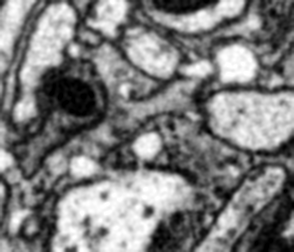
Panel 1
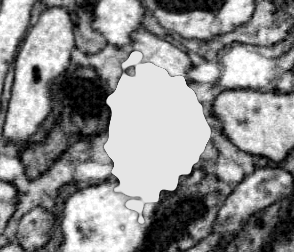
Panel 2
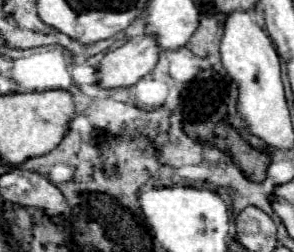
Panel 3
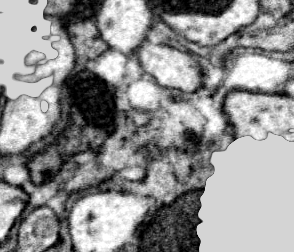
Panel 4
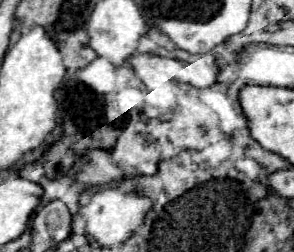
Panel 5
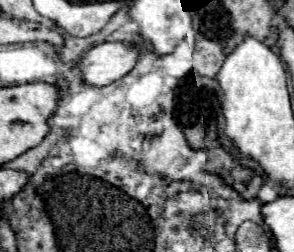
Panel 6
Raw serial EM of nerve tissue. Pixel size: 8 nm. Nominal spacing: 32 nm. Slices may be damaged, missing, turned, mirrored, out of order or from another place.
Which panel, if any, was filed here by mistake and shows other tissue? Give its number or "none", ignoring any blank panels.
none

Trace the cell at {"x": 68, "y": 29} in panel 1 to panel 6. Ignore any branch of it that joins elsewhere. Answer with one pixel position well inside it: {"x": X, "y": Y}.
{"x": 256, "y": 102}

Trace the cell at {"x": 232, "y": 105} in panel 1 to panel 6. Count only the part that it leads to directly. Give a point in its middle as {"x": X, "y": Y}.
{"x": 1, "y": 124}

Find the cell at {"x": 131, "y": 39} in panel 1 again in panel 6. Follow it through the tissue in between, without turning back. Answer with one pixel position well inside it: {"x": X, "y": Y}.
{"x": 106, "y": 62}

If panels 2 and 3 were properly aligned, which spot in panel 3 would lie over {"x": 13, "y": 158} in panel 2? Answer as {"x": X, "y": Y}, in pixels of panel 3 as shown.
{"x": 280, "y": 158}

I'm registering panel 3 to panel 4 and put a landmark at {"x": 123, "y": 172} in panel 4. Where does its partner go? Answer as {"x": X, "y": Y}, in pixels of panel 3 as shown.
{"x": 170, "y": 172}

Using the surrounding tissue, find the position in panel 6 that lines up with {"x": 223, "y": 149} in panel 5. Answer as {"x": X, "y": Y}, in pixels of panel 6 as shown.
{"x": 80, "y": 145}

